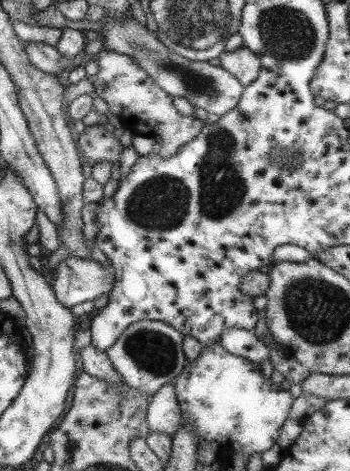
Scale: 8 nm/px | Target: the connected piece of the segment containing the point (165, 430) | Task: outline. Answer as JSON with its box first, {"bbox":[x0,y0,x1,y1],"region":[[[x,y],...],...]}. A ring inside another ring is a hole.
{"bbox":[146,383,181,439],"region":[[[166,383],[149,397],[146,409],[148,431],[167,435],[173,439],[179,421],[181,421],[181,412],[172,383]]]}

